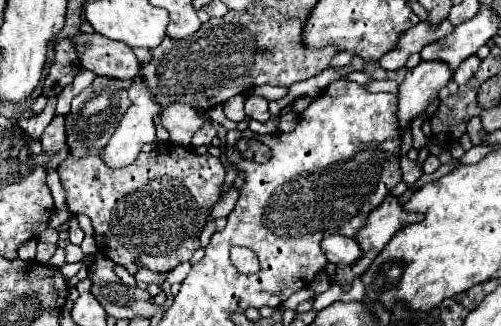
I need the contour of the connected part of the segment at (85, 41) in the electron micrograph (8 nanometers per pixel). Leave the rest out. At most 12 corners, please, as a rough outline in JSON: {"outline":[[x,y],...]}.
{"outline":[[101,34],[71,40],[83,68],[127,80],[139,74],[129,46]]}

